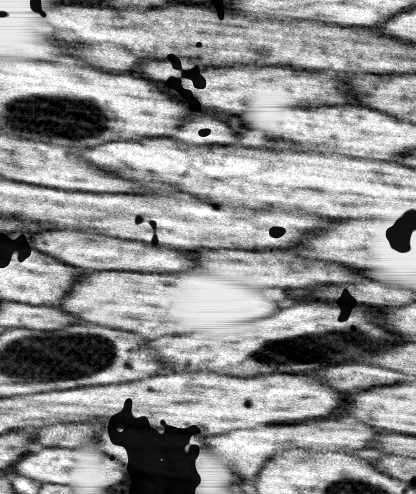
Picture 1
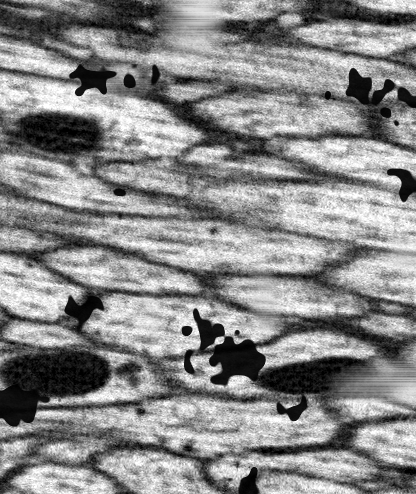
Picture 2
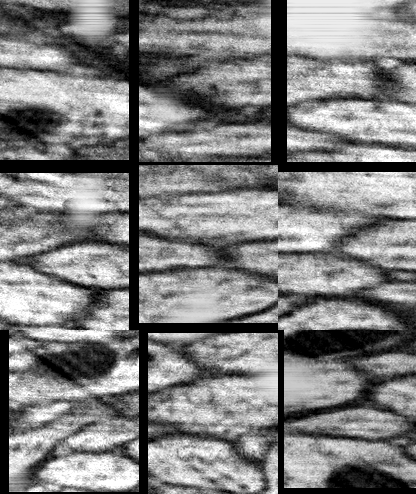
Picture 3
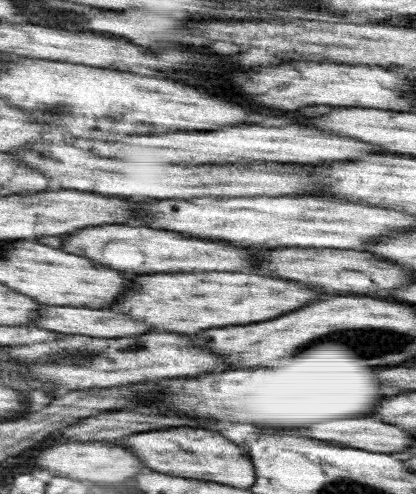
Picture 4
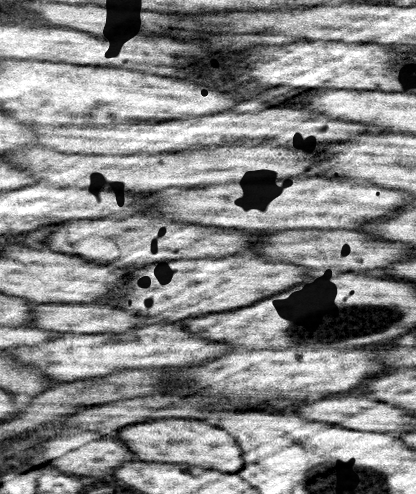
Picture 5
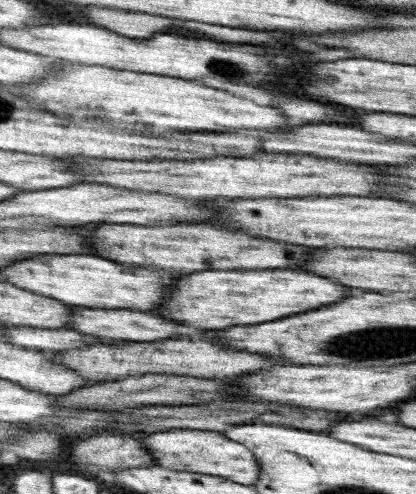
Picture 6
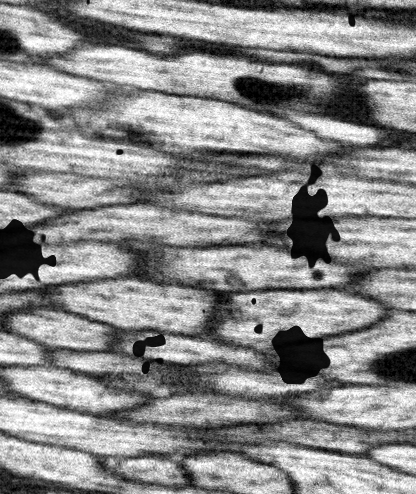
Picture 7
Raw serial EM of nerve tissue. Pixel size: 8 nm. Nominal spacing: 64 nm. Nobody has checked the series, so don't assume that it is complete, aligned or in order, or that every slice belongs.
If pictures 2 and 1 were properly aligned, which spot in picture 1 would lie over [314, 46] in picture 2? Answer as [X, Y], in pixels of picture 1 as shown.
[306, 18]

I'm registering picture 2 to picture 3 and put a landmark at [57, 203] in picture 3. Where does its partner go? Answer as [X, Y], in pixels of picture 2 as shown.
[82, 202]

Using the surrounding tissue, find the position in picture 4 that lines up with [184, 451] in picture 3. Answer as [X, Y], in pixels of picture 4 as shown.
[174, 443]

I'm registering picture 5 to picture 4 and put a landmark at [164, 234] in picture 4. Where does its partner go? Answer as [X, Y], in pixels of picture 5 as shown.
[136, 226]

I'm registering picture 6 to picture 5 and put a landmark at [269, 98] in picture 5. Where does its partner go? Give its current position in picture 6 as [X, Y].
[305, 115]

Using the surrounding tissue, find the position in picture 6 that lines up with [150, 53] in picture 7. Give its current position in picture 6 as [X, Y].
[122, 32]

